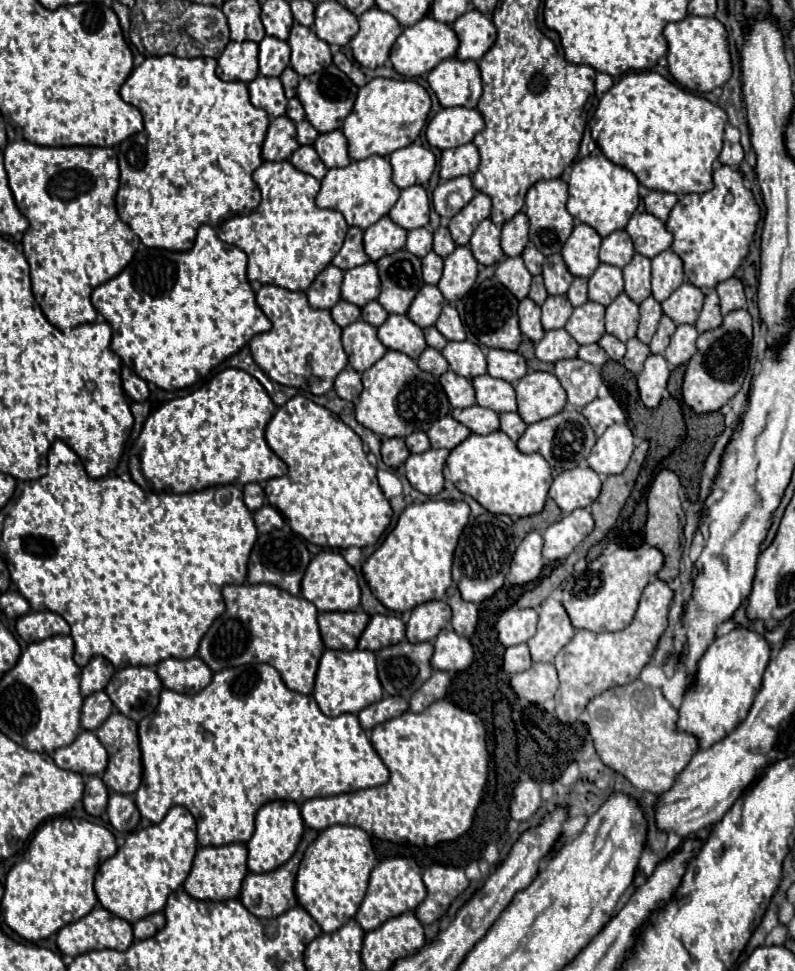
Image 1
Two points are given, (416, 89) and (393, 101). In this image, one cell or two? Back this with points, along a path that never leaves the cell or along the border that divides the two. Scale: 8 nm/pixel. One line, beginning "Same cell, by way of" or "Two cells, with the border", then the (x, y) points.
Same cell, by way of (410, 87)

